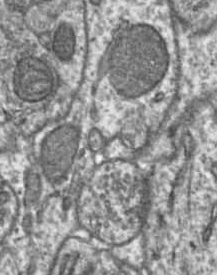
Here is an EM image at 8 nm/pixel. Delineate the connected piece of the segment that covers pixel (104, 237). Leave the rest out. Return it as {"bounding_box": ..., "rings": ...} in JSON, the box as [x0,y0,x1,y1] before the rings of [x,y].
{"bounding_box":[77,160,146,245],"rings":[[[110,160],[97,165],[77,202],[79,227],[109,245],[121,245],[141,230],[145,215],[146,178],[130,160]]]}

